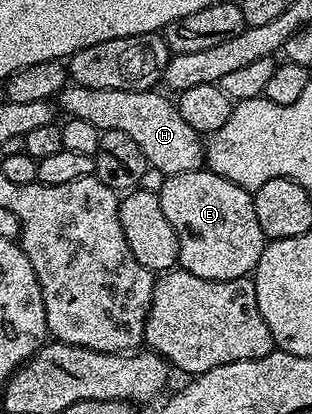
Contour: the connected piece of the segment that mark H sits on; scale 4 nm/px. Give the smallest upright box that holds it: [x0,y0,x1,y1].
[58,85,206,176]

